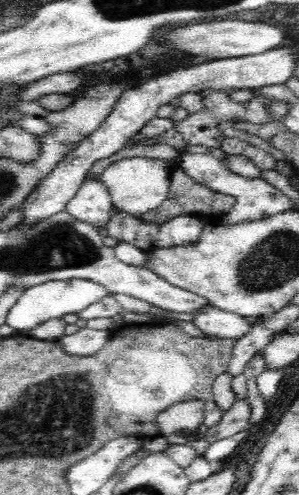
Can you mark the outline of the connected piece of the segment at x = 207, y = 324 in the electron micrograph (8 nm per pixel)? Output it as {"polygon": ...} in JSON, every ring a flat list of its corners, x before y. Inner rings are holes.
{"polygon":[[206,306,193,314,193,323,206,335,213,334,220,339,238,340,252,328,246,318,214,306]]}

